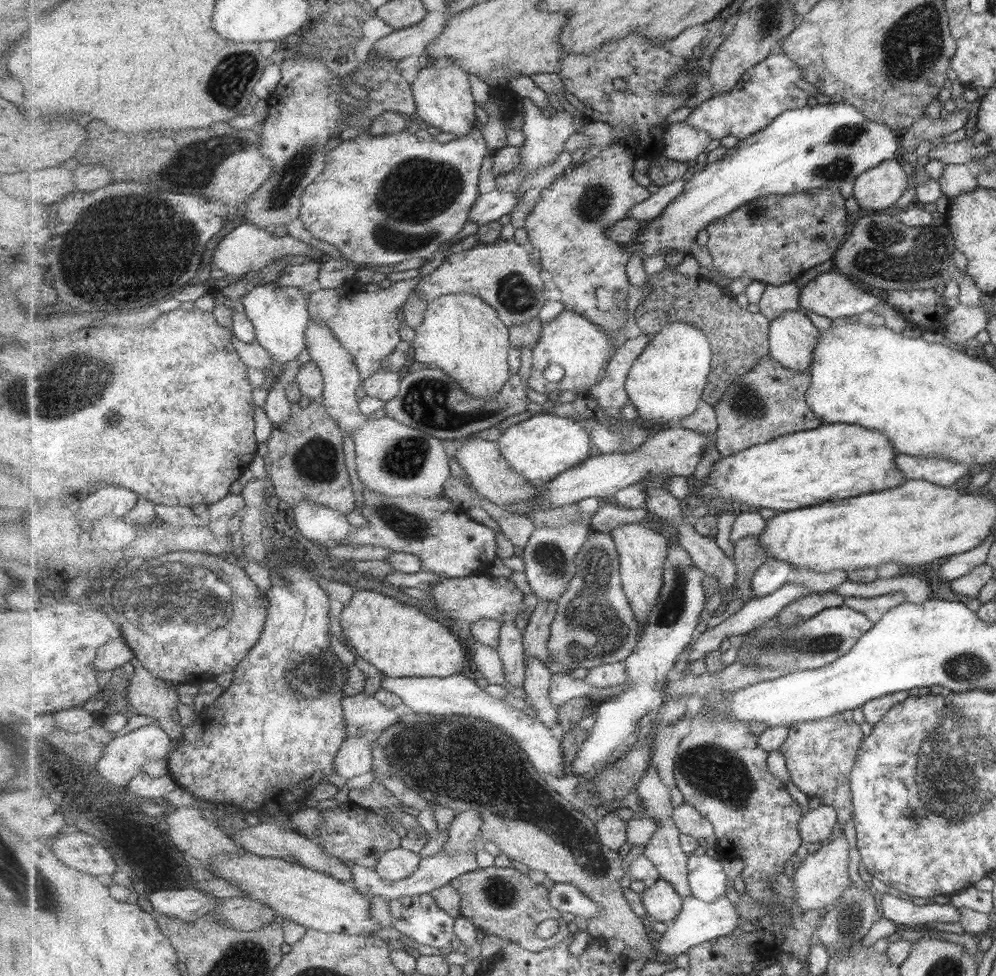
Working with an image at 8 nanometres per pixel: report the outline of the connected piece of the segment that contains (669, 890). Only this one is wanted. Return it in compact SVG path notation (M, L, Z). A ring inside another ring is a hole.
M663 878L646 888L641 895L651 921L673 922L683 910L683 897L673 884Z

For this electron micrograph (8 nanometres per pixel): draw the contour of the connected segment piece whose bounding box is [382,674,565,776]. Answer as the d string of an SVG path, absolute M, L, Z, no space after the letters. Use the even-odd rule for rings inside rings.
M455 674L445 679L438 677L393 678L387 676L382 688L399 696L403 704L413 712L429 712L429 714L457 714L457 716L477 716L493 725L499 725L507 734L511 734L522 750L531 759L539 772L549 776L565 776L565 752L561 746L561 738L555 730L547 728L534 716L509 706L503 699L489 696L482 688L481 680L476 677L469 680L464 674Z

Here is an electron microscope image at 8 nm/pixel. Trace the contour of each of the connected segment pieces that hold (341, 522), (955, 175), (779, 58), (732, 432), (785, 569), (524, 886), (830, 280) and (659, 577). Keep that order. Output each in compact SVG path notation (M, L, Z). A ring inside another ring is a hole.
M306 500L292 509L300 534L323 546L329 540L347 539L354 529L345 514L312 500Z
M945 164L937 182L947 200L973 191L978 186L975 172L961 164Z
M783 50L772 52L762 63L756 64L751 72L752 78L747 83L701 103L686 118L686 123L708 132L713 140L725 136L743 140L769 127L783 112L807 106L807 91L796 85L796 82L804 79L800 65L791 60Z
M771 356L762 361L743 378L735 380L721 402L715 406L718 414L716 447L723 457L747 450L752 446L771 442L781 435L813 430L823 425L810 407L806 392L812 383L811 370L795 372Z
M770 556L753 577L752 593L755 598L773 594L776 590L783 588L791 579L794 570L792 564Z
M509 867L477 868L453 878L449 885L459 894L460 914L488 935L507 939L533 953L554 948L570 936L569 924L563 920L560 910L551 904L550 890L543 884L530 880L527 873L523 874ZM549 918L559 922L559 931L549 940L537 937L534 932L536 925Z
M829 272L809 281L800 294L800 308L830 318L833 322L885 304L880 298L855 288L847 276Z
M637 524L619 525L610 531L620 554L620 575L623 590L628 596L631 608L641 627L648 626L651 613L654 611L664 585L664 571L669 552L667 531L645 528Z

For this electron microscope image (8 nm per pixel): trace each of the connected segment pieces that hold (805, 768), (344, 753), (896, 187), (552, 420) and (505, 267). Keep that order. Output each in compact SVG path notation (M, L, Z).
M846 711L827 719L792 725L787 741L780 749L780 752L786 758L792 781L801 789L801 792L804 792L807 796L820 798L822 805L835 810L837 822L842 826L845 826L845 822L849 820L849 812L852 811L852 805L849 804L849 770L853 766L856 753L863 740L864 737L858 724L852 720L852 712Z
M351 737L343 742L343 746L339 749L338 755L335 757L334 769L336 773L351 780L355 776L373 772L373 755L371 744L367 737Z
M895 158L854 178L853 198L862 212L884 212L907 188L907 176Z
M547 412L534 414L511 425L503 431L499 442L502 456L510 462L513 470L539 487L580 466L590 457L592 445L590 431L585 430L577 420Z
M497 239L493 244L477 243L472 249L449 255L432 273L422 277L416 292L427 303L442 296L474 294L491 305L508 327L533 320L547 304L545 282L541 278L540 265L529 262L528 245L511 240Z

